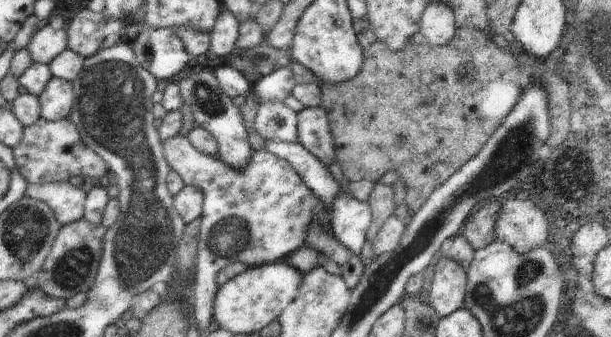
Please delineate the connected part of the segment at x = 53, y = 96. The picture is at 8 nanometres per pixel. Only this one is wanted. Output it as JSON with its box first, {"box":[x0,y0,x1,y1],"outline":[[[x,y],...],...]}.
{"box":[39,76,75,121],"outline":[[[52,76],[39,95],[41,117],[50,121],[63,120],[70,115],[75,100],[71,82]]]}

